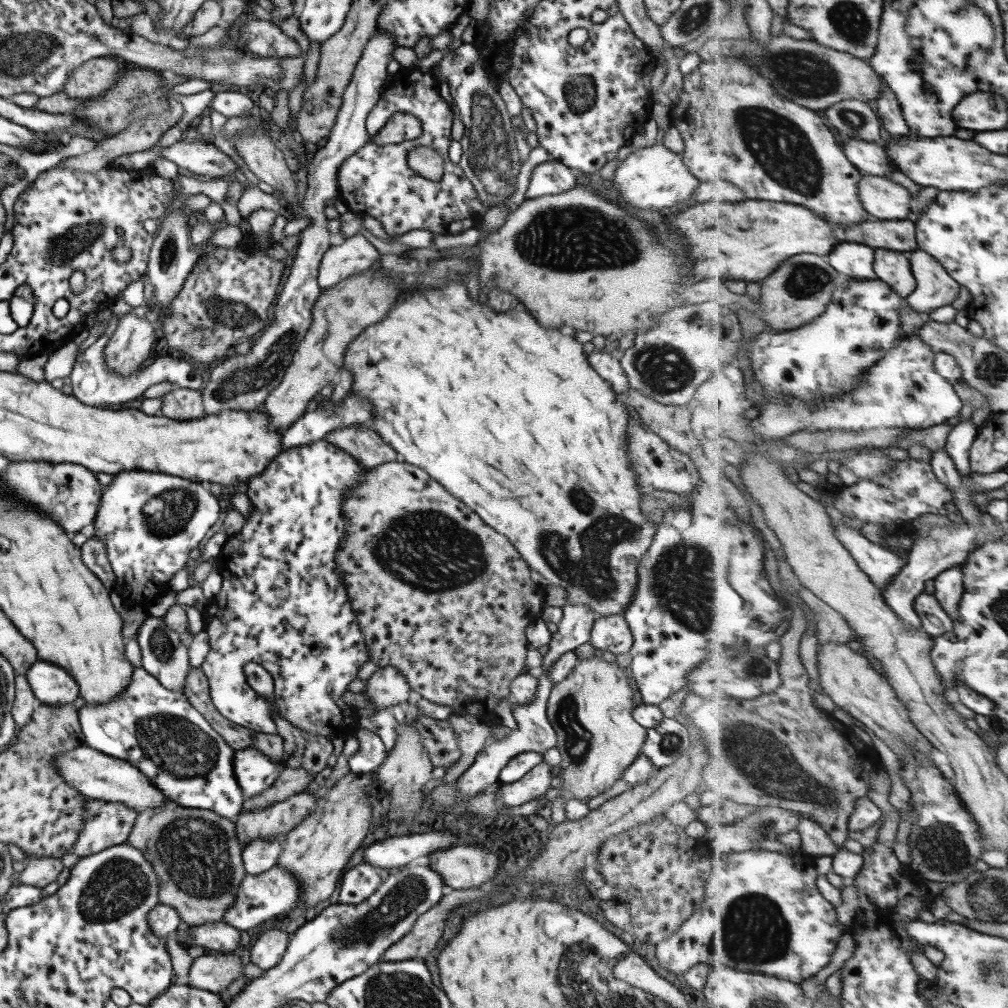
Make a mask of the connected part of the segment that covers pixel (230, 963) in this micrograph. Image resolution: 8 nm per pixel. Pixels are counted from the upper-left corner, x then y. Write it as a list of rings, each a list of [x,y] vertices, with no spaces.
[[[239,952],[220,955],[203,954],[193,959],[185,984],[189,987],[218,993],[237,979],[241,970]]]

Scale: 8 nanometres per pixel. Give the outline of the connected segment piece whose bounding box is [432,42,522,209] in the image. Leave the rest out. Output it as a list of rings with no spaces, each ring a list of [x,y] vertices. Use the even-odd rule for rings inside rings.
[[[461,43],[457,48],[452,51],[443,53],[442,58],[433,64],[433,70],[440,72],[440,78],[444,78],[448,84],[449,94],[457,107],[459,118],[464,127],[463,137],[460,139],[461,155],[458,162],[458,167],[463,171],[465,178],[469,180],[477,198],[487,206],[499,206],[503,204],[511,192],[515,190],[515,176],[519,174],[519,167],[521,166],[521,158],[517,153],[517,146],[515,145],[514,132],[512,126],[514,119],[505,110],[505,103],[499,96],[495,86],[489,82],[489,78],[477,64],[477,50],[475,50],[473,43]]]

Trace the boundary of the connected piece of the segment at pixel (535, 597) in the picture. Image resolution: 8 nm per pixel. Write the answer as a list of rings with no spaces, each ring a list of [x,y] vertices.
[[[387,462],[379,464],[364,472],[363,480],[349,487],[341,499],[341,508],[345,512],[345,532],[343,539],[339,541],[339,547],[335,551],[335,565],[341,584],[345,586],[348,602],[352,610],[363,640],[367,648],[367,658],[378,668],[393,666],[397,668],[407,680],[412,695],[425,698],[433,704],[448,706],[452,714],[477,716],[481,724],[498,726],[499,718],[496,716],[496,705],[499,700],[507,700],[511,709],[518,704],[513,700],[509,692],[509,684],[515,676],[527,673],[525,666],[525,652],[529,648],[525,636],[525,628],[533,621],[540,618],[542,612],[545,590],[538,587],[529,577],[529,566],[521,558],[521,555],[509,543],[509,539],[500,535],[493,528],[487,526],[471,509],[467,508],[461,500],[449,494],[436,480],[431,479],[421,468],[413,467],[409,463]]]

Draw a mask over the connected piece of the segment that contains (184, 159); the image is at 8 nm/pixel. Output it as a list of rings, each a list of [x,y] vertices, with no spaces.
[[[175,142],[159,150],[159,157],[174,162],[184,173],[209,176],[209,178],[223,178],[235,174],[239,167],[213,143]]]

